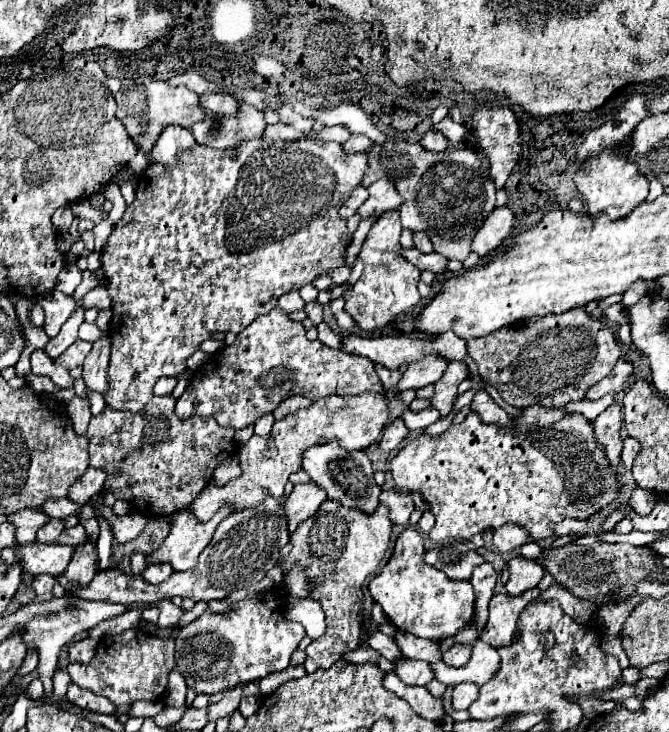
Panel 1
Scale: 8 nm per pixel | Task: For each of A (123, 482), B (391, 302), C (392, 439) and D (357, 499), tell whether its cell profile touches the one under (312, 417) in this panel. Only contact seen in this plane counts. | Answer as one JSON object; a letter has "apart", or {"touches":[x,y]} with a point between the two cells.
{"A":{"touches":[198,495]},"B":"apart","C":{"touches":[381,434]},"D":{"touches":[344,448]}}

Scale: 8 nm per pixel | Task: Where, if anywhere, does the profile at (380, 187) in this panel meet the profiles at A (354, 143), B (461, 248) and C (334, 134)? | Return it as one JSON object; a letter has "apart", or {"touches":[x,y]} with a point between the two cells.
{"A":"apart","B":{"touches":[395,187]},"C":"apart"}

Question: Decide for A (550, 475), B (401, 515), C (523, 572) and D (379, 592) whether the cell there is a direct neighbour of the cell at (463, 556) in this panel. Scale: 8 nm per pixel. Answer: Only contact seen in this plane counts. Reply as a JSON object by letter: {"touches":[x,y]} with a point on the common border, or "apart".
{"A":{"touches":[452,540]},"B":"apart","C":"apart","D":{"touches":[441,570]}}

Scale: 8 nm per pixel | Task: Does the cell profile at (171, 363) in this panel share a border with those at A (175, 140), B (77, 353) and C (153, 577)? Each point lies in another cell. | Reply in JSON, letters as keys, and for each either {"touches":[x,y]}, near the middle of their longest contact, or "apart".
{"A":{"touches":[175,160]},"B":"apart","C":"apart"}

